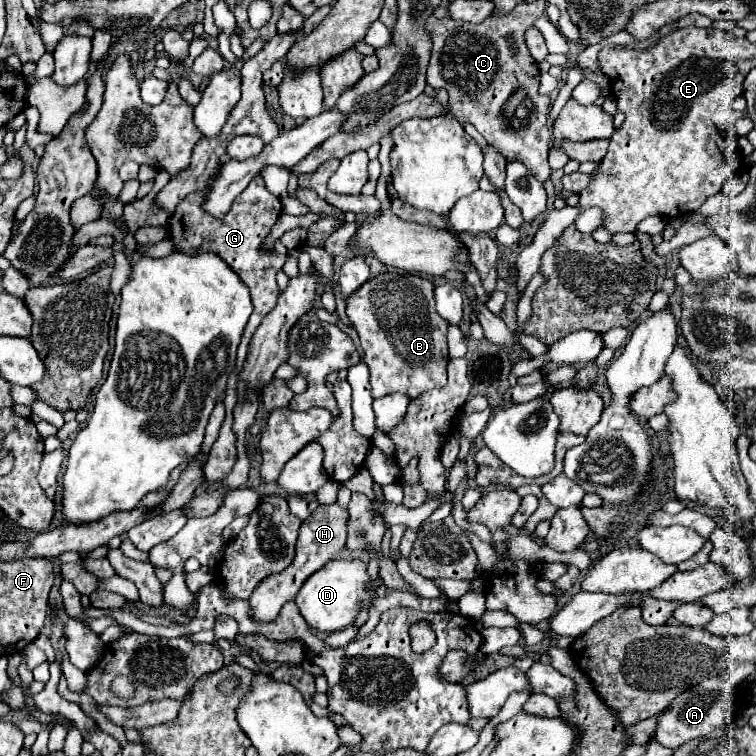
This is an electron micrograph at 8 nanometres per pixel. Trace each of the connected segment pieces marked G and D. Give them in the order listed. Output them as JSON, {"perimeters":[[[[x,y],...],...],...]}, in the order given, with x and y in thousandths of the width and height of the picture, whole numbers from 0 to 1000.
{"perimeters":[[[[336,234],[331,239],[328,250],[323,250],[323,255],[317,261],[312,261],[304,282],[296,290],[286,290],[286,287],[275,284],[267,276],[267,266],[270,266],[270,253],[259,253],[259,255],[243,261],[225,287],[222,311],[230,321],[230,332],[235,332],[235,335],[249,335],[249,337],[262,337],[265,332],[267,335],[275,335],[275,332],[286,335],[294,345],[299,345],[299,351],[331,382],[336,414],[331,417],[331,425],[325,430],[320,454],[315,459],[315,478],[312,478],[312,485],[320,485],[325,478],[328,454],[331,454],[336,438],[341,435],[344,425],[349,422],[349,414],[354,414],[365,403],[365,393],[368,393],[365,361],[373,356],[378,337],[360,337],[360,340],[347,337],[344,324],[347,324],[349,313],[357,308],[360,298],[368,292],[373,271],[370,271],[370,263],[349,247],[347,234]]],[[[442,739],[405,766],[405,771],[399,774],[399,779],[392,790],[392,803],[394,803],[397,813],[402,816],[402,821],[413,832],[431,835],[431,837],[450,835],[450,832],[466,827],[466,821],[471,819],[471,813],[476,811],[481,798],[489,800],[492,787],[487,787],[481,782],[481,774],[489,769],[492,766],[487,763],[484,747],[479,742],[474,742],[474,739],[460,739],[460,742]]]]}

